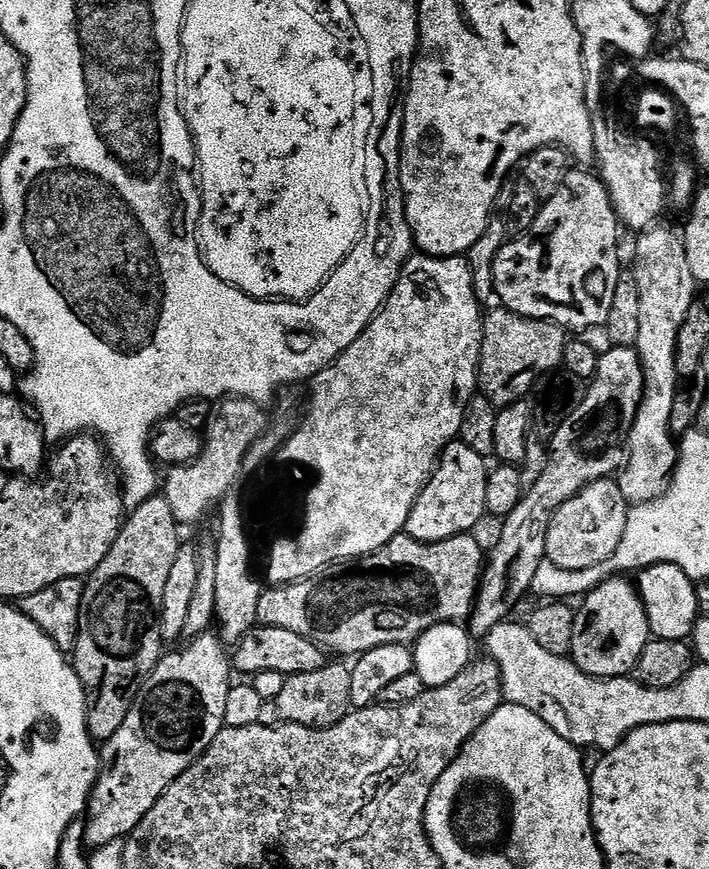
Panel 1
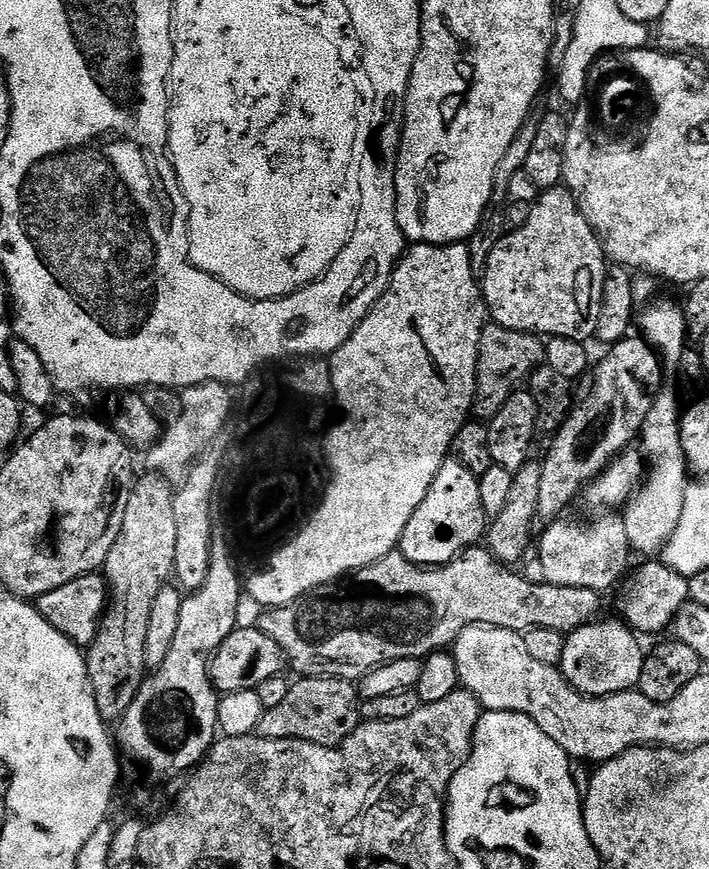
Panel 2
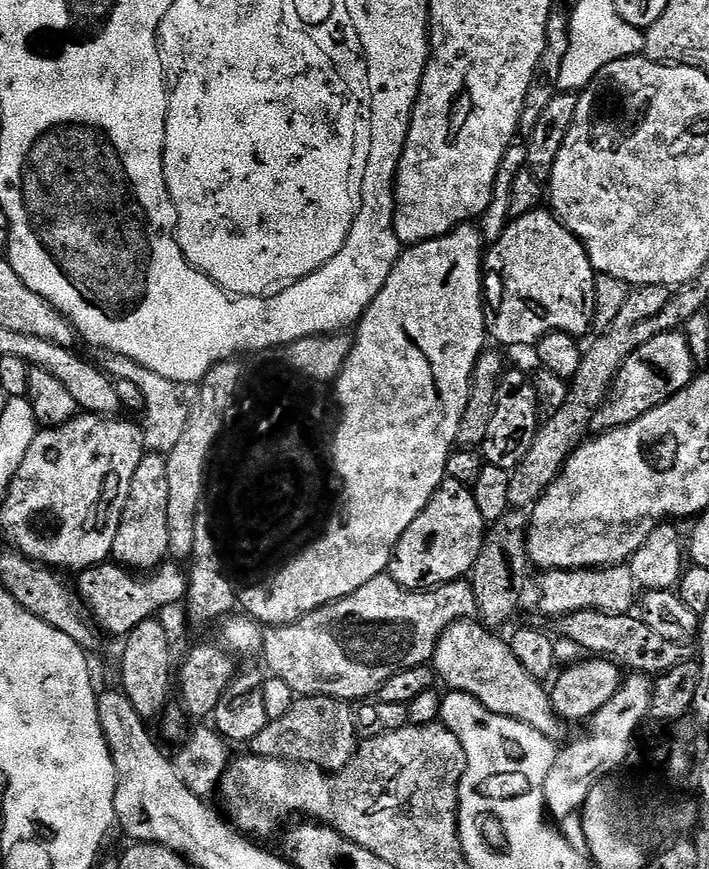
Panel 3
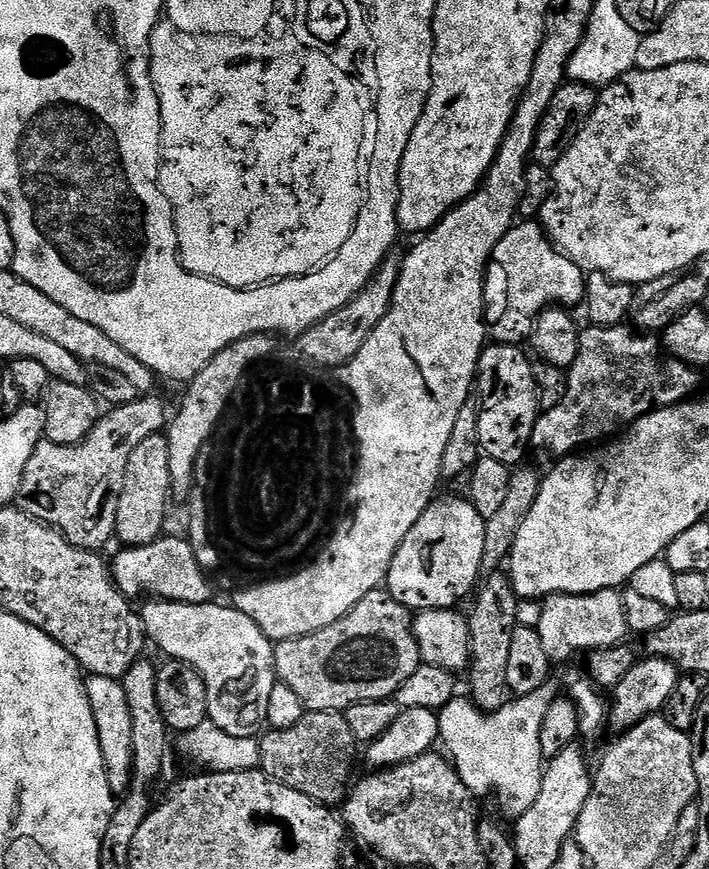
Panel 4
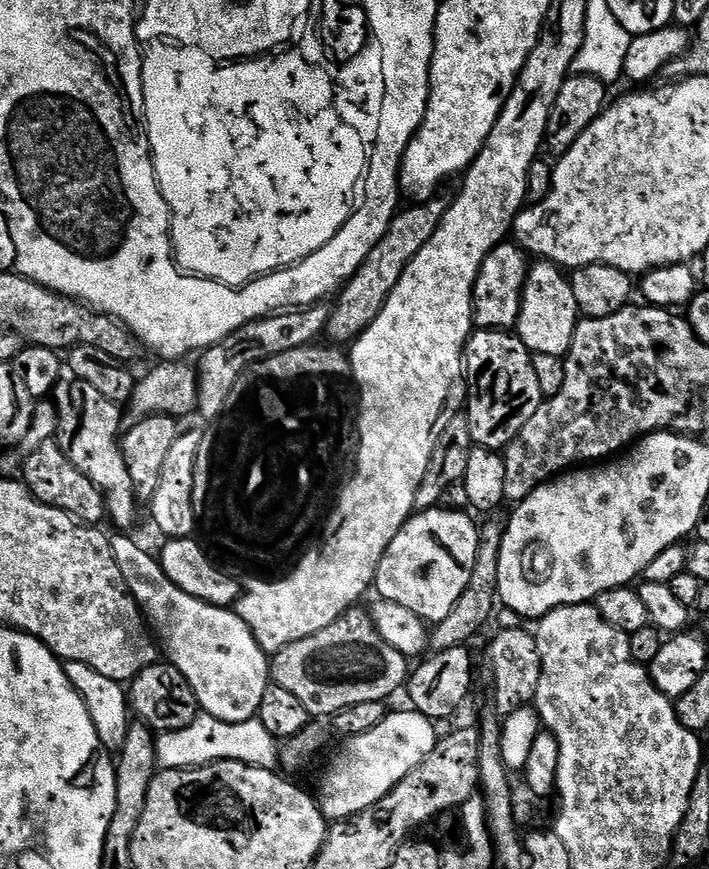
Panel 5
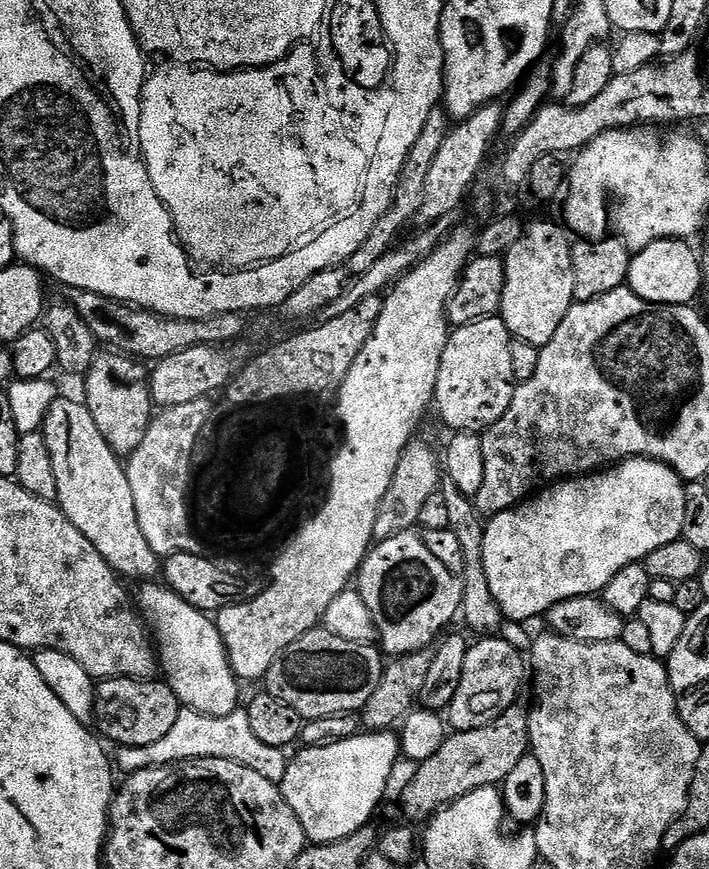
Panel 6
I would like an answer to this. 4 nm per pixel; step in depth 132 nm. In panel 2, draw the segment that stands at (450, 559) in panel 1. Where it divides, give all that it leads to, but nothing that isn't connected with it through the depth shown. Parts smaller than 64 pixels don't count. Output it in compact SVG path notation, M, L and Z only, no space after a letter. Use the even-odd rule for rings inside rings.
M484 546L468 548L450 563L436 568L410 562L397 550L339 582L308 592L293 604L261 611L258 627L278 642L290 668L300 672L296 674L301 677L337 676L339 680L359 682L386 662L398 658L424 660L434 652L447 649L455 644L462 630L475 624L489 624L521 634L531 628L558 630L565 634L573 632L593 623L601 615L600 600L601 593L594 590L530 582L519 571L492 557Z

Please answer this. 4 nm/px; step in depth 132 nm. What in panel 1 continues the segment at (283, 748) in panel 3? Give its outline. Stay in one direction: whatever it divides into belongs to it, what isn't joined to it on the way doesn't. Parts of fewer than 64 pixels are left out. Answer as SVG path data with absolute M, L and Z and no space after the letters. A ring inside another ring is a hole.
M325 662L322 670L310 670L310 674L294 674L287 677L282 686L282 694L271 702L262 706L259 723L261 724L297 724L307 728L329 728L348 713L353 711L352 699L350 698L350 674L351 667L344 662L332 664Z

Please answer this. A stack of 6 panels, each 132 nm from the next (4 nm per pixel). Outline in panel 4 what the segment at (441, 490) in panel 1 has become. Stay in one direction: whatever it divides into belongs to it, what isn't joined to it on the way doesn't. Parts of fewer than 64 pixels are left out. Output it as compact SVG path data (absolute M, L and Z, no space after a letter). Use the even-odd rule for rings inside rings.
M449 497L433 499L422 518L414 522L410 534L406 534L390 562L386 591L403 608L456 608L459 600L467 601L473 595L481 579L482 554L486 550L486 518L478 514L471 499Z

